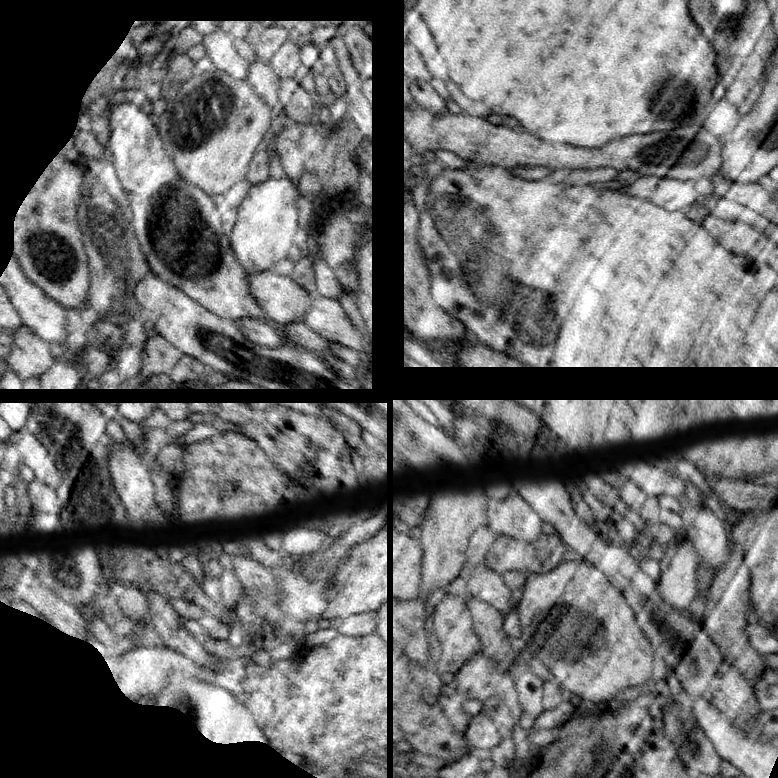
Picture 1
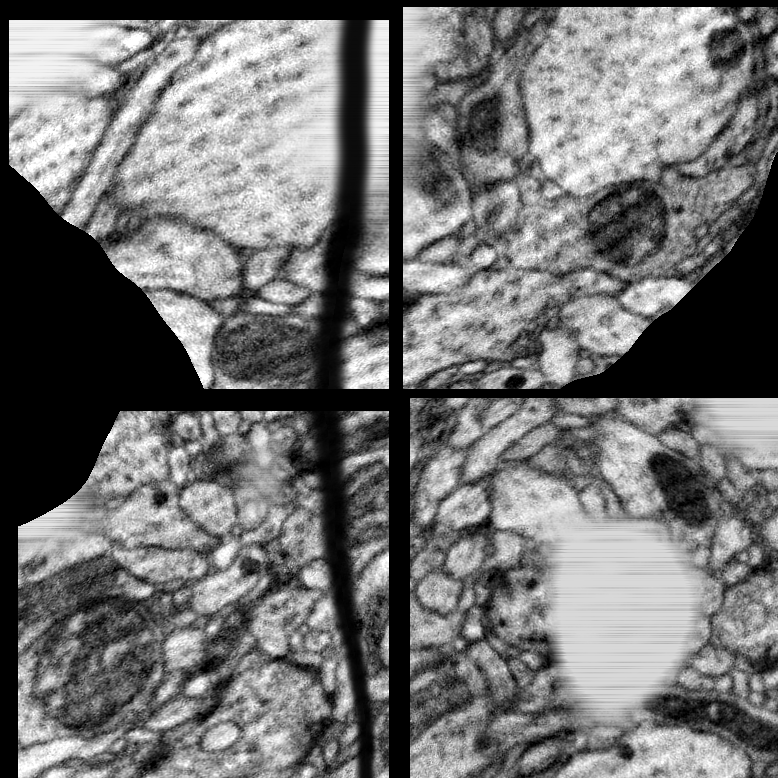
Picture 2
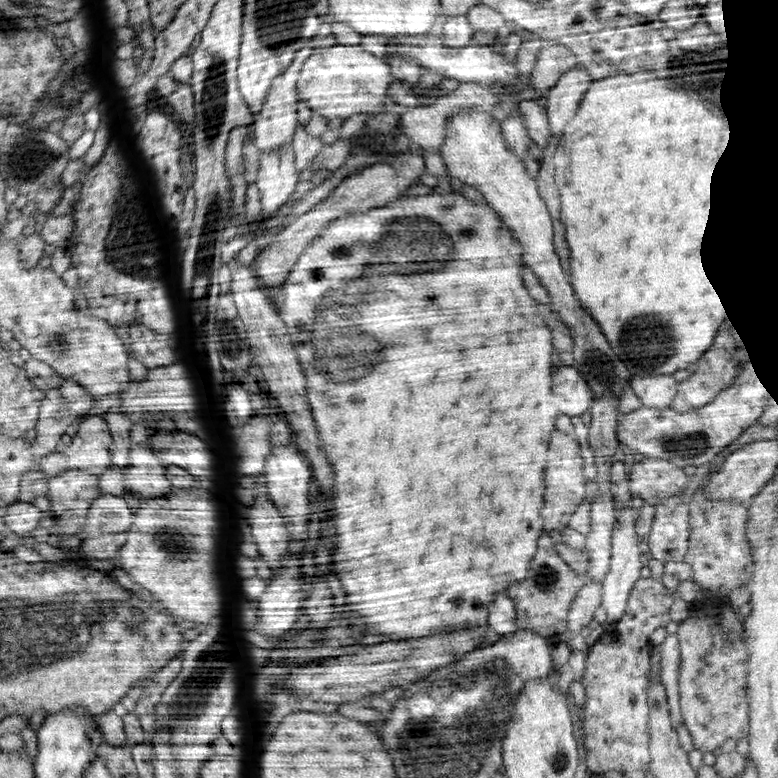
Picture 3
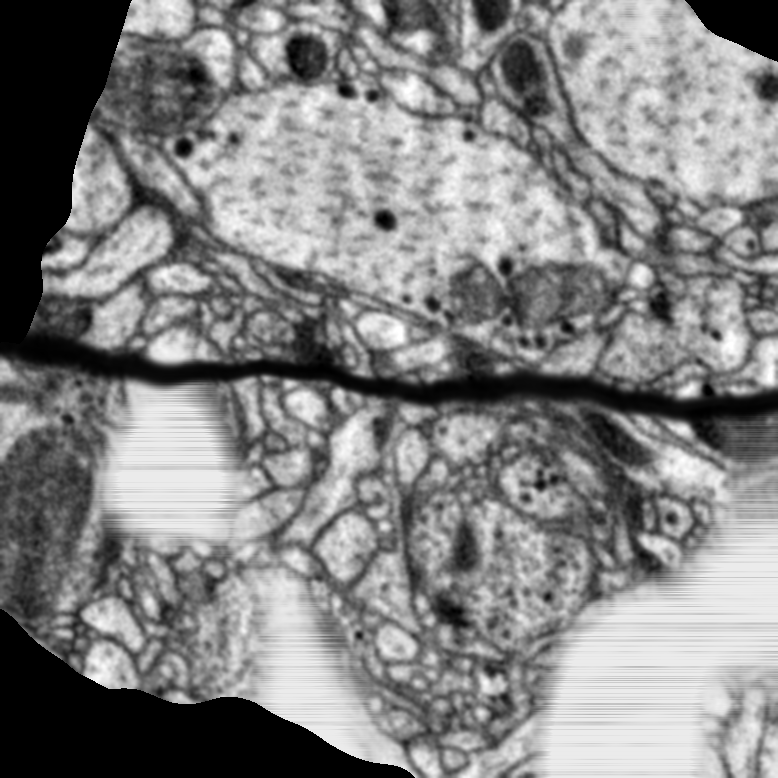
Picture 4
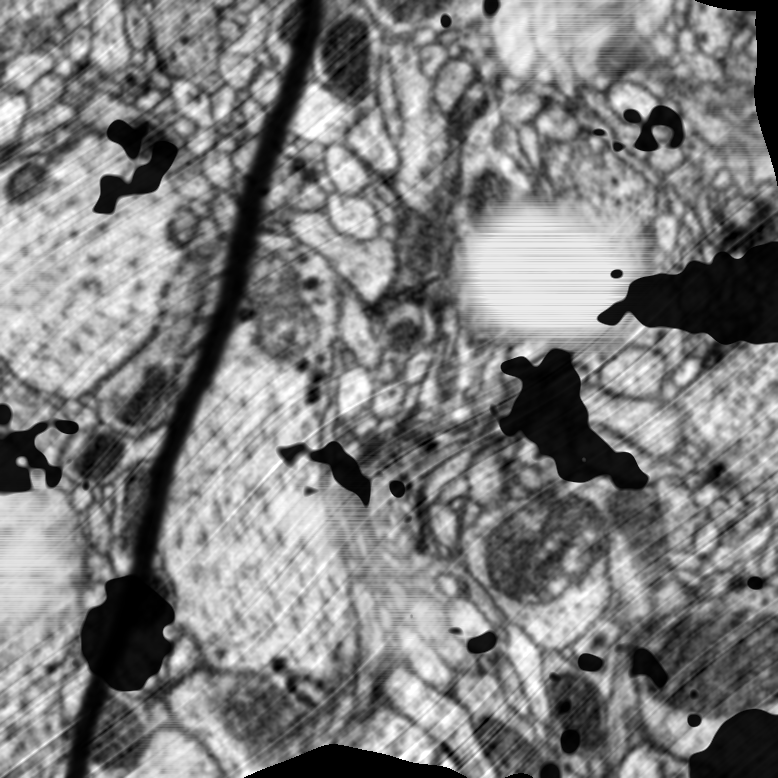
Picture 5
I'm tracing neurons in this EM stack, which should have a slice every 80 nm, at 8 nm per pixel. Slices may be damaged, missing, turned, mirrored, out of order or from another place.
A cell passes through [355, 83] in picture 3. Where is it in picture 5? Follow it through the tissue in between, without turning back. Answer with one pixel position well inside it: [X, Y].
[311, 111]

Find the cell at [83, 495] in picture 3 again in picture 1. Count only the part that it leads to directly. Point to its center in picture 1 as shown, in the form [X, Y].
[495, 690]

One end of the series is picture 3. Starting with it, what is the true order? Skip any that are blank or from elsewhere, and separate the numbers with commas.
3, 1, 4, 5, 2

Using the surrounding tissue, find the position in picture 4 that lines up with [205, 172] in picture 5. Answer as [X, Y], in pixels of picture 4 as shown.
[711, 242]

